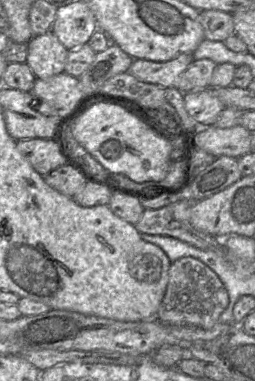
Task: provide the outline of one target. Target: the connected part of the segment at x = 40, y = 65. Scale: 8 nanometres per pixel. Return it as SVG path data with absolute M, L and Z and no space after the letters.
M49 30L29 41L26 63L36 79L48 79L65 71L67 56L66 47Z

